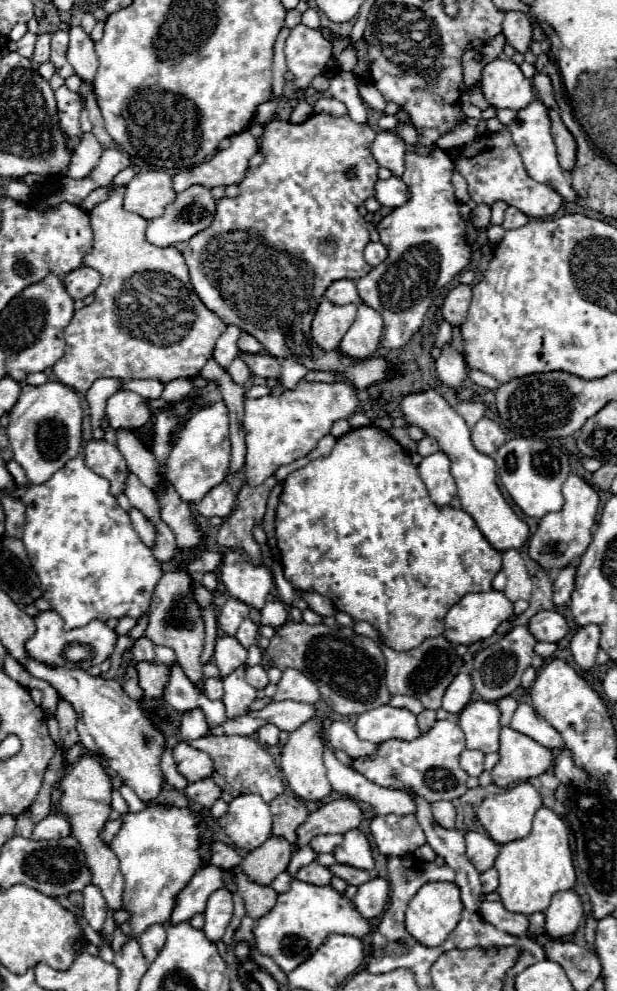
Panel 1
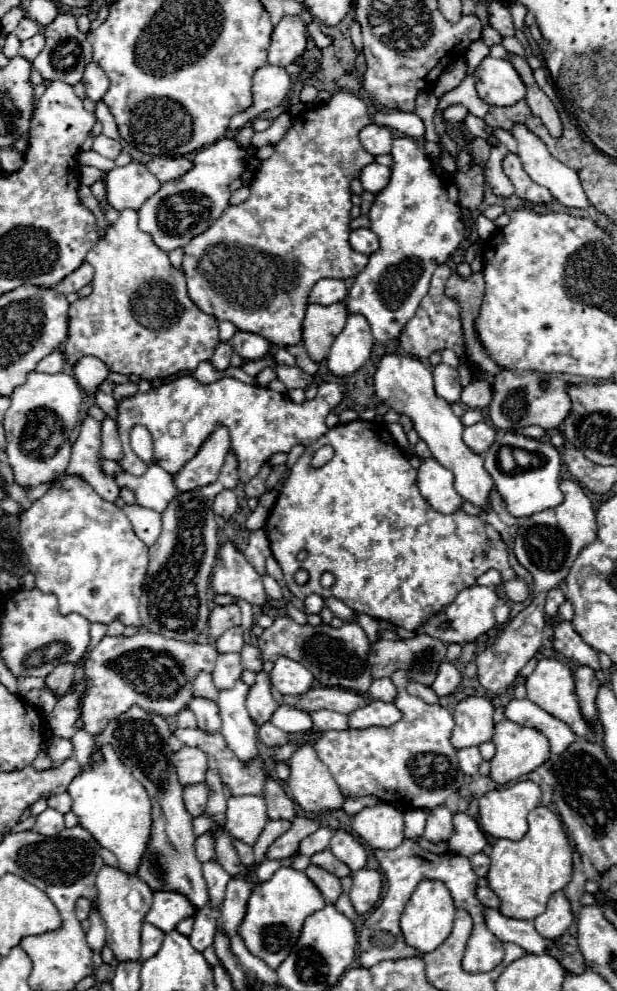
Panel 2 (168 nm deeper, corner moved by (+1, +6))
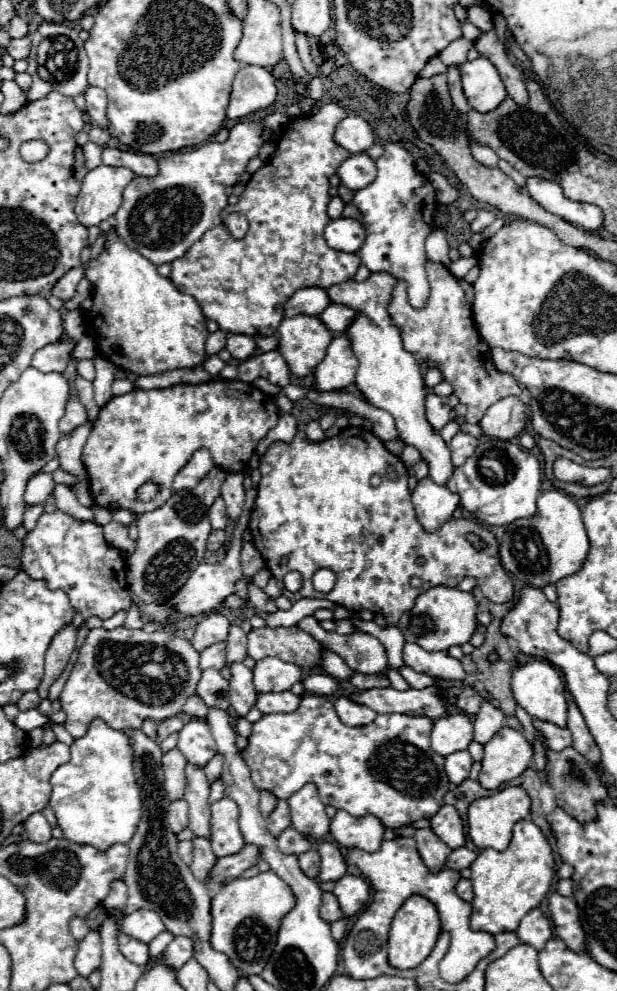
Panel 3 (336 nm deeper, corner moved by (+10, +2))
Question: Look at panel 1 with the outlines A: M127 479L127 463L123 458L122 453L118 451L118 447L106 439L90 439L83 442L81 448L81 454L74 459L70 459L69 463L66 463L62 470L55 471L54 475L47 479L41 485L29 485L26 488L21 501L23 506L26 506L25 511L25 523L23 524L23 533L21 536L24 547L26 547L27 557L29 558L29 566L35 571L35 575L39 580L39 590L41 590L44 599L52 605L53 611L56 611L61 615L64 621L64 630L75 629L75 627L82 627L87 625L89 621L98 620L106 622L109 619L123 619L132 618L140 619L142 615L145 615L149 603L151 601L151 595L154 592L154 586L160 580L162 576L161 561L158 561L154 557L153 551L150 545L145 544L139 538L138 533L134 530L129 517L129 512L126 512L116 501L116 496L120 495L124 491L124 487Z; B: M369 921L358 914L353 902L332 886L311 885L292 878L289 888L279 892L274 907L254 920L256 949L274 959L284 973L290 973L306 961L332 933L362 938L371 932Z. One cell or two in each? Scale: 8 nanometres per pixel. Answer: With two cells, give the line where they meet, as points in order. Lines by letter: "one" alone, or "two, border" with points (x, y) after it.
A: two, border (82, 453), (82, 461), (106, 480), (109, 484), (109, 491), (115, 497)
B: one

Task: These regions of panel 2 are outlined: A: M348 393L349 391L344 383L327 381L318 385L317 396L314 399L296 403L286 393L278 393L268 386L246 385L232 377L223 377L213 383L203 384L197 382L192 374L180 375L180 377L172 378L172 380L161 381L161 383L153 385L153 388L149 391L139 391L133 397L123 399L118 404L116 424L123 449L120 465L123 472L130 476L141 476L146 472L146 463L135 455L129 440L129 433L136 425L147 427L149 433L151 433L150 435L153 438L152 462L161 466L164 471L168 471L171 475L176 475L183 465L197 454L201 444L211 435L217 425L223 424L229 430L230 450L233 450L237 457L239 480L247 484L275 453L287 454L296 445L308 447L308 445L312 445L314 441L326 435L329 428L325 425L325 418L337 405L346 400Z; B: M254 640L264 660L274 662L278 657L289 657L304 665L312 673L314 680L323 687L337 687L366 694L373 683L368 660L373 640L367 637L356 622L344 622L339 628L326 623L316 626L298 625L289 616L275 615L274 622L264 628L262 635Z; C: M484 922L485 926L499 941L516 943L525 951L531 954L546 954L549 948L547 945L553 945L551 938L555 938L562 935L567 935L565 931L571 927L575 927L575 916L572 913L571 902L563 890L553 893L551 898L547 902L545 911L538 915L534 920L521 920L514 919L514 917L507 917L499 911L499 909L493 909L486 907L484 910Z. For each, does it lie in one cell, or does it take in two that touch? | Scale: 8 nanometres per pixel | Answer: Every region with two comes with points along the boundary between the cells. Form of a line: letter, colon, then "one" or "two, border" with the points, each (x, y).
A: one
B: one
C: two, border (534, 920), (534, 928), (542, 936), (550, 939)

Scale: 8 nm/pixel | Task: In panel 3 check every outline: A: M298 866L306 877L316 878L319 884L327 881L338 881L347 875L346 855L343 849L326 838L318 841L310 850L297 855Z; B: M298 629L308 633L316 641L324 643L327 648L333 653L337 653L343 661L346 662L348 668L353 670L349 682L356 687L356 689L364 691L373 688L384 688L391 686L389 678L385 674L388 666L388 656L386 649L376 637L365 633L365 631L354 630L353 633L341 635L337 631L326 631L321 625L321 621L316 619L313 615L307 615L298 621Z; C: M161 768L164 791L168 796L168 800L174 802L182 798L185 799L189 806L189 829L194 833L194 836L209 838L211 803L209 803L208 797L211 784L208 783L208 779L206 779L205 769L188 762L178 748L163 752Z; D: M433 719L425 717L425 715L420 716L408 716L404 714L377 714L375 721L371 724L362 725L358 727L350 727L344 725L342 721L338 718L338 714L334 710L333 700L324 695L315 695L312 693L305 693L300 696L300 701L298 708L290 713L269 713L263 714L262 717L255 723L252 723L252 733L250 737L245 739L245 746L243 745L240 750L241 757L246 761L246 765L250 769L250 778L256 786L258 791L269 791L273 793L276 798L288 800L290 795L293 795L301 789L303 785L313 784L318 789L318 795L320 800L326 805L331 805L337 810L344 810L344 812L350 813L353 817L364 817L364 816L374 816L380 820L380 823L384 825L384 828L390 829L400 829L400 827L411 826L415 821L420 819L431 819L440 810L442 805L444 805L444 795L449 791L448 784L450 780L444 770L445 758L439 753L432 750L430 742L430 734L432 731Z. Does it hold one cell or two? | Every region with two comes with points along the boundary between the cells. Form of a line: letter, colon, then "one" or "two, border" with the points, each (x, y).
A: two, border (316, 846), (319, 855), (319, 870), (315, 877)
B: two, border (353, 671), (370, 674), (384, 673)
C: two, border (189, 762), (184, 769), (185, 787), (183, 797)
D: one

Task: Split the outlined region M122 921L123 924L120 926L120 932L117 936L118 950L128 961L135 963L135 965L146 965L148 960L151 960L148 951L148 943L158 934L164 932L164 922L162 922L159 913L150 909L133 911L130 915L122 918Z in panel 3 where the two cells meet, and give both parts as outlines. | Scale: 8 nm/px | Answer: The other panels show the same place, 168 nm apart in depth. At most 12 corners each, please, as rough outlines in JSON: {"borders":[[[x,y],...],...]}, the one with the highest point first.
{"borders":[[[133,911],[121,933],[146,944],[165,930],[159,913]],[[125,933],[117,936],[118,950],[128,961],[144,966],[151,960],[148,944]]]}

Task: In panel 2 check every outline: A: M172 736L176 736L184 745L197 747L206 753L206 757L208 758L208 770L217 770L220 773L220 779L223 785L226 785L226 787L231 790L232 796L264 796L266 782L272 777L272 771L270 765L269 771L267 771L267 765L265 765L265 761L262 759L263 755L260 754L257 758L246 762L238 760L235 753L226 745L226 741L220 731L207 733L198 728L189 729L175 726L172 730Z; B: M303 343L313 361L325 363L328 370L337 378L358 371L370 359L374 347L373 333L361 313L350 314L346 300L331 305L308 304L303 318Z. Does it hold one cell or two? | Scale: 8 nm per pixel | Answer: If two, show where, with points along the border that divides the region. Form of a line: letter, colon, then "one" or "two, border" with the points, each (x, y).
A: one
B: two, border (350, 314), (346, 318), (344, 327), (330, 345), (325, 362)

